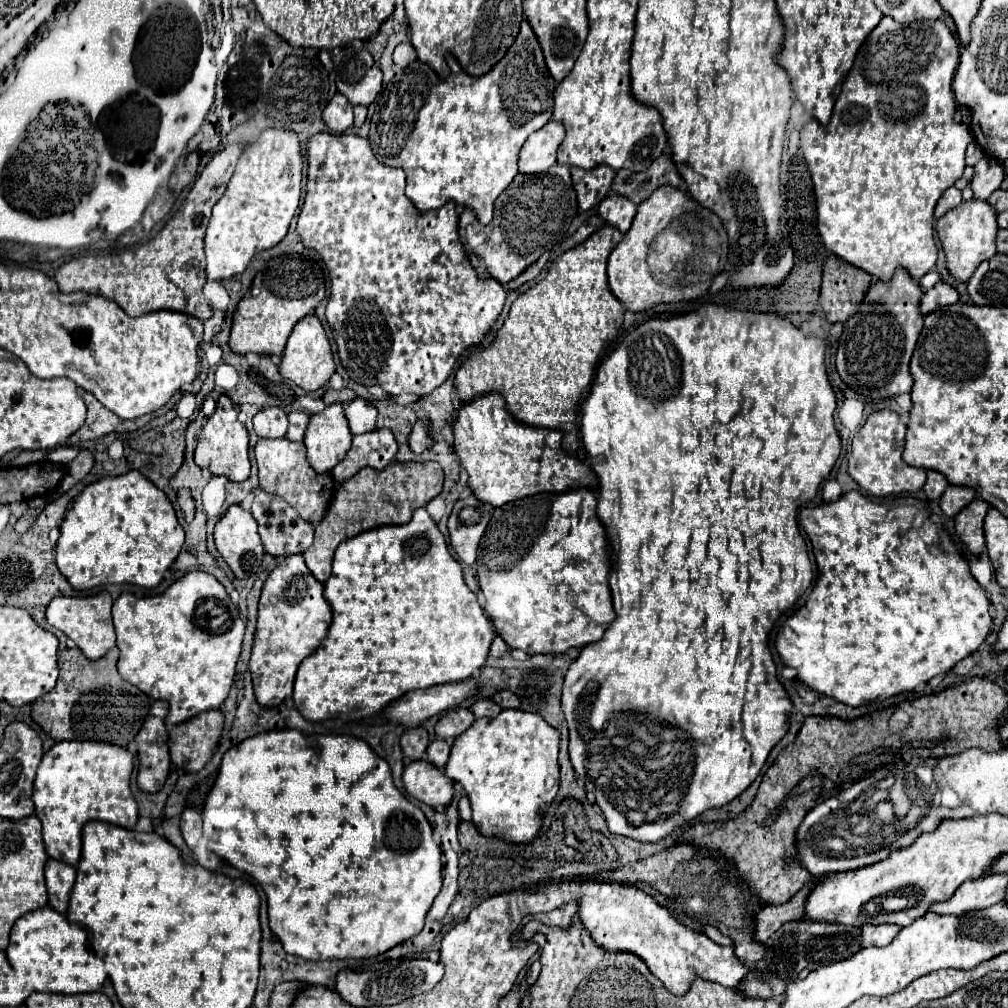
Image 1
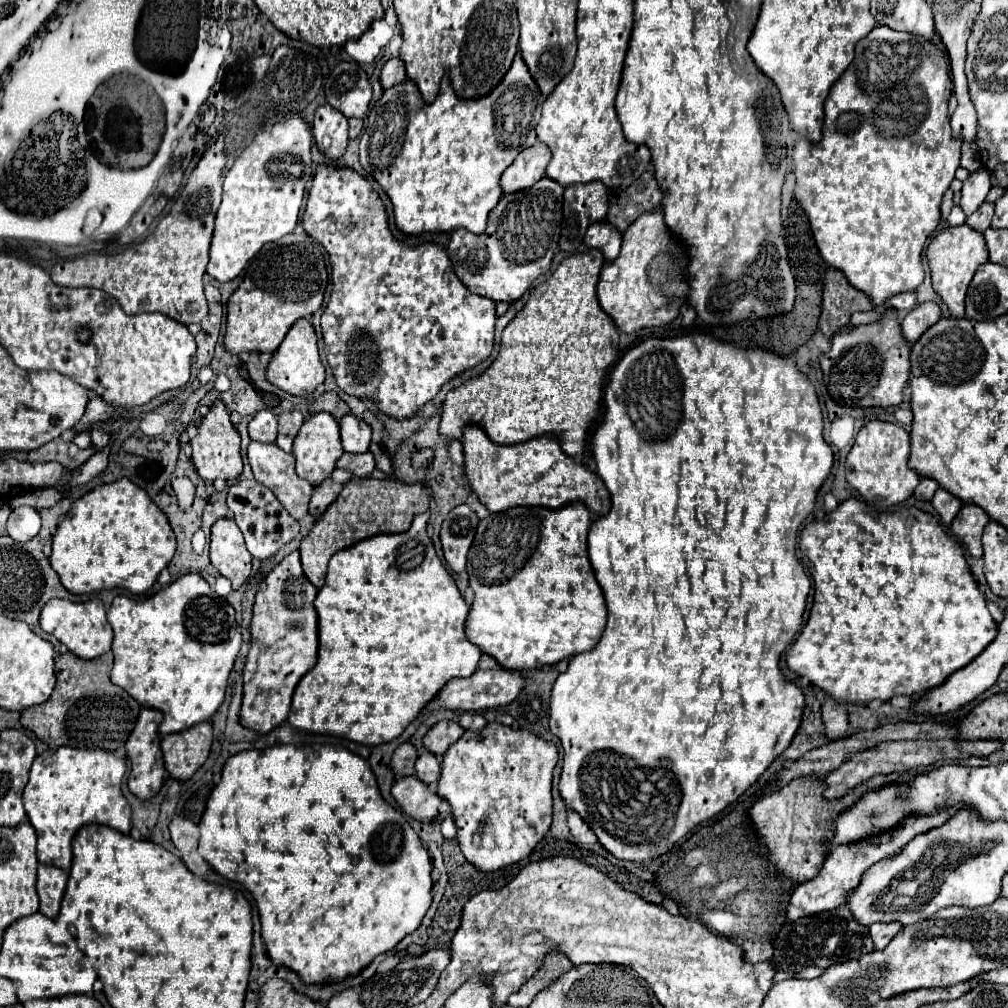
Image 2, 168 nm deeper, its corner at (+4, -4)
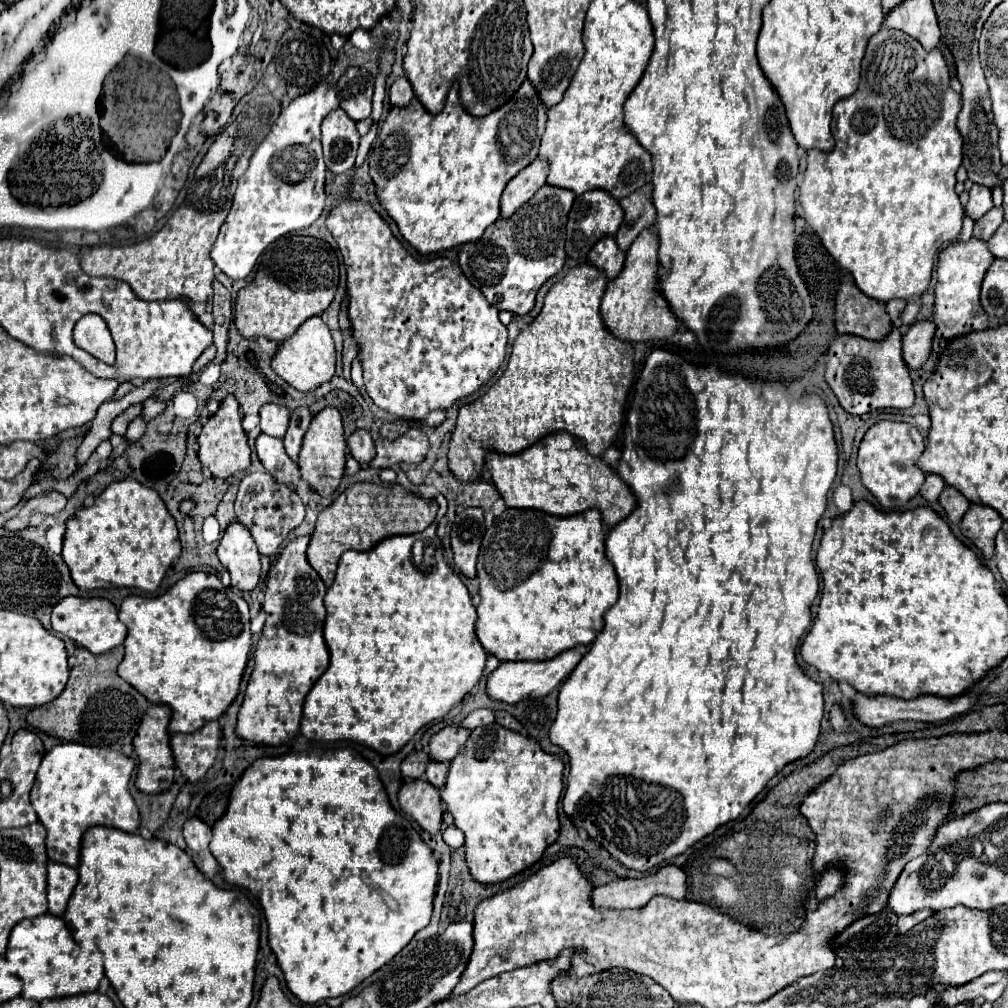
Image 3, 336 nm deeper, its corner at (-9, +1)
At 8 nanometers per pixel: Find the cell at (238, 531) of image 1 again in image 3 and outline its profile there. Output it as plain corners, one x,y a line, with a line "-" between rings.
232,522
222,542
218,544
218,558
230,572
232,586
238,590
254,590
260,580
260,552
248,528
240,522

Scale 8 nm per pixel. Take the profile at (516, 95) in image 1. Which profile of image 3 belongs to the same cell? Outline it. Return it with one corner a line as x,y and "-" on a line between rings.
528,78
516,90
512,100
508,100
508,104
496,108
486,116
472,116
464,110
460,104
460,88
454,82
440,114
430,114
416,96
408,106
394,106
390,110
368,158
370,176
378,188
376,192
382,206
396,220
400,234
420,254
448,250
458,244
478,240
484,230
500,218
502,190
522,168
526,168
538,156
544,126
546,104
540,100

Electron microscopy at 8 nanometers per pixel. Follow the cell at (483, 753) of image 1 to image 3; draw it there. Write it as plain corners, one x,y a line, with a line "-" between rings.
500,724
480,726
470,732
464,748
450,764
448,782
442,788
442,802
454,816
454,824
464,832
466,860
474,880
482,884
502,882
542,858
546,846
554,844
560,832
558,802
562,794
564,762
560,756
546,752
530,736
512,732

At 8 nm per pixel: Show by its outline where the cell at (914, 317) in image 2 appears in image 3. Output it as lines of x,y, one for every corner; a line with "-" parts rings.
932,318
920,320
908,328
908,332
902,338
902,352
908,368
920,368
930,352
932,352
932,340
934,340
936,324

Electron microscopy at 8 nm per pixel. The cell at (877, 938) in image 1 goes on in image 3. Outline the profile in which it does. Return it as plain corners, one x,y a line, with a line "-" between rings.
918,910
918,912
908,914
908,916
898,916
898,922
896,922
898,934
906,934
906,932
912,930
916,924
920,924
922,920
926,920
928,916
932,916
932,910

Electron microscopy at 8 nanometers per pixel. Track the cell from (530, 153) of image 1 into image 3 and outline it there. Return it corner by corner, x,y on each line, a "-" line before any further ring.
536,158
516,180
510,180
510,184
504,188
502,194
502,216
512,216
524,202
528,202
542,186
548,176
548,164
544,160

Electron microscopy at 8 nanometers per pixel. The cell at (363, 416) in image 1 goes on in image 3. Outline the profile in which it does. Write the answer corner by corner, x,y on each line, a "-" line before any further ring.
358,428
354,434
350,434
348,438
348,448
354,460
358,460
360,464
368,464
374,456
376,456
376,446
374,440
370,436
368,430

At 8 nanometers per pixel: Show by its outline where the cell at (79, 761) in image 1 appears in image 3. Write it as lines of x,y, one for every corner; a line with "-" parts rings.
62,742
58,746
54,746
42,758
42,764
38,768
30,800
32,800
32,808
38,814
38,820
44,824
44,828
48,832
46,850
48,850
50,860
76,868
82,834
90,826
96,826
96,824
112,826
112,828
118,828
118,830
124,830
124,832
130,832
130,834
138,832
140,814
138,814
136,802
134,802
134,798
128,790
134,766
136,766
136,762
130,756
126,756
118,750
112,750
108,746
84,746
84,744
78,744
78,742

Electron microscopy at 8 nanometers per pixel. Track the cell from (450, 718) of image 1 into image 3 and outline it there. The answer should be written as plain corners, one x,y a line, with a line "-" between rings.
446,726
440,732
436,732
430,740
430,758
432,760
452,760
464,742
468,740
470,730
462,726

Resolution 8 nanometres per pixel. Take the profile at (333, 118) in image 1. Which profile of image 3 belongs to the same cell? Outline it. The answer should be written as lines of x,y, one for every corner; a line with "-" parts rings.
342,110
330,112
322,124
322,146
324,160
328,170
340,174
354,166
356,152
360,144
360,134
356,130
356,122

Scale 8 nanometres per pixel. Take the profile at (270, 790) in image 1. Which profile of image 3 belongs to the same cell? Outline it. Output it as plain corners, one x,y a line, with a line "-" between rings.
336,748
324,756
312,756
306,752
290,752
290,754
282,754
282,756
262,756
262,758
254,760
244,770
240,780
234,784
226,812
214,824
210,852
216,856
226,882
244,886
252,894
258,896
258,900
266,912
266,920
268,920
270,948
276,954
280,968
284,970
288,988
292,990
292,994
298,1000
302,1000
306,1004
316,1004
326,998
336,998
336,996
348,994
352,988
356,988
360,982
364,982
370,974
374,974
380,966
390,962
414,938
414,934
418,930
428,926
428,922
432,918
436,884
438,884
438,860
434,858
428,844
414,830
412,822
408,818
404,818
402,814
398,814
390,806
388,794
378,778
376,768
366,758
362,758
358,752
354,752
350,748

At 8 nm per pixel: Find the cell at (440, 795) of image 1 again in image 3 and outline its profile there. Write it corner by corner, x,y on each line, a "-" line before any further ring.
408,780
398,792
400,808
410,814
426,832
436,834
442,826
444,804
440,792
428,780

